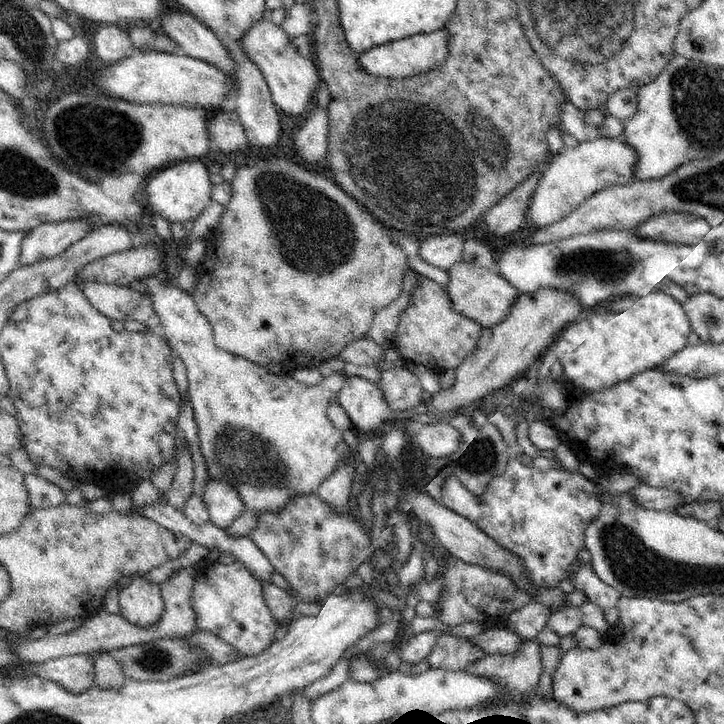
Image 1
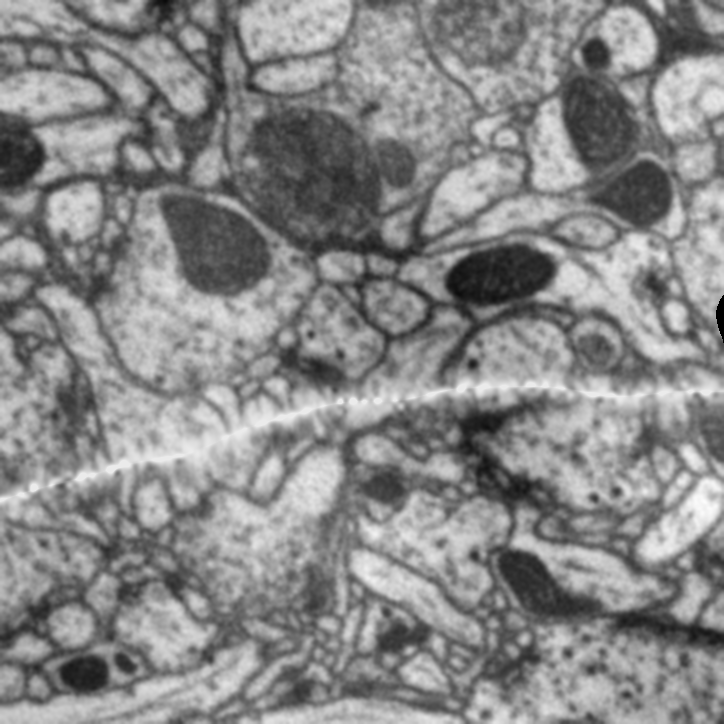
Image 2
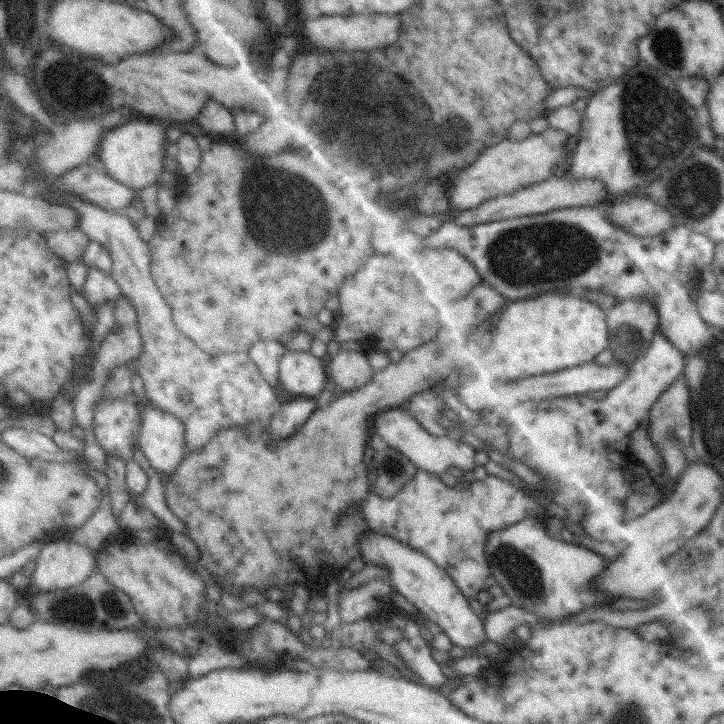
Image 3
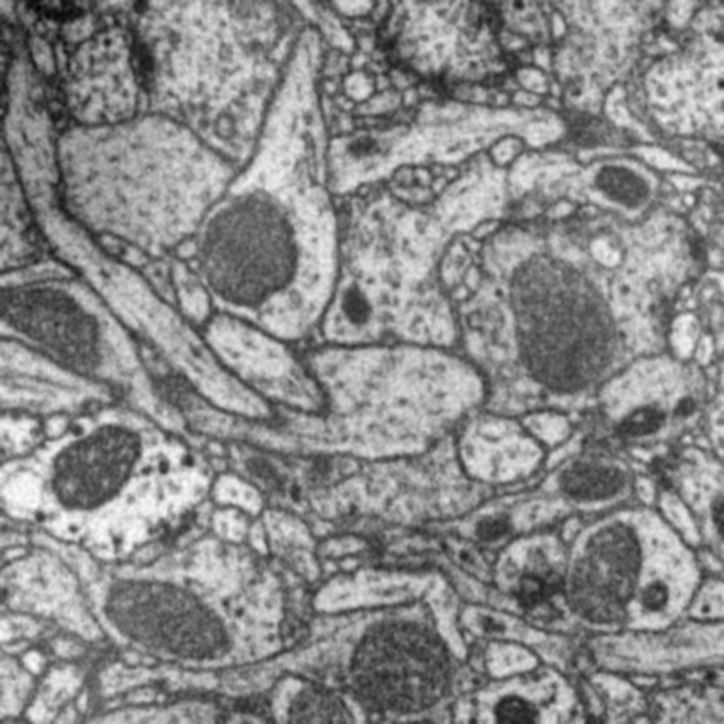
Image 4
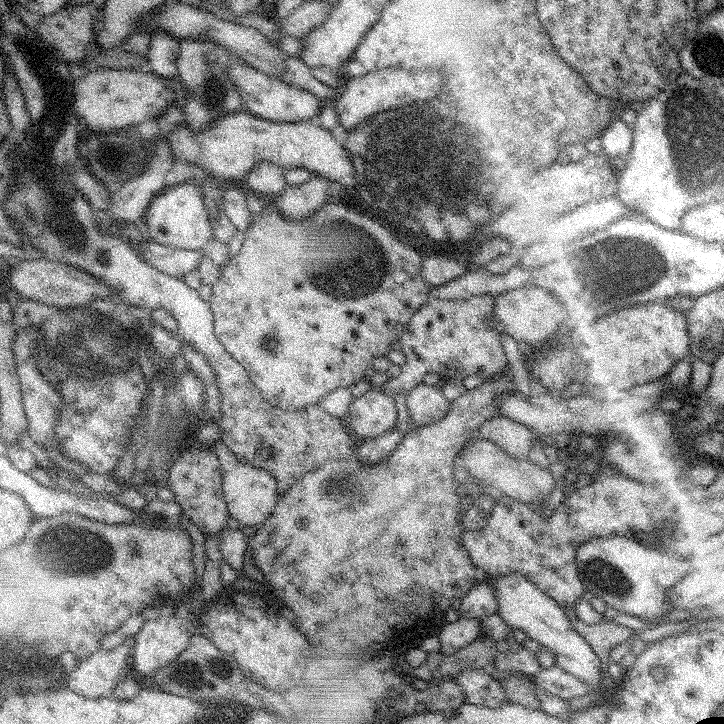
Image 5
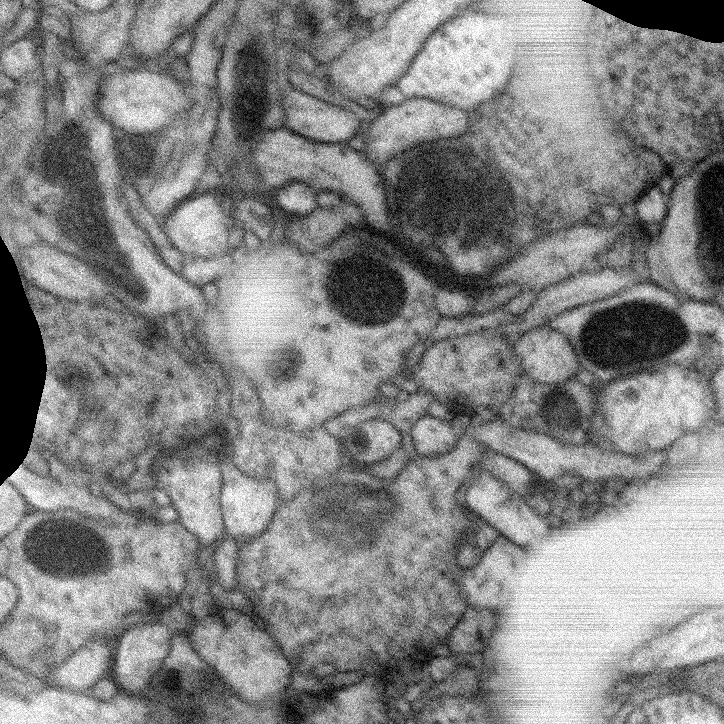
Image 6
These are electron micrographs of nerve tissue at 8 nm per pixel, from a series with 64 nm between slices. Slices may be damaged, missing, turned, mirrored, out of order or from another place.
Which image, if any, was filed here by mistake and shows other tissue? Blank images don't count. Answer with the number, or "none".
4

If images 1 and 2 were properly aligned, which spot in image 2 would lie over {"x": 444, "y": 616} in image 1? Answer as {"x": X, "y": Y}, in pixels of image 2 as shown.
{"x": 353, "y": 647}

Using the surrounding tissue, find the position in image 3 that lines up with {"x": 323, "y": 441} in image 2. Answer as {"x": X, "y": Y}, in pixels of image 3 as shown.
{"x": 338, "y": 412}

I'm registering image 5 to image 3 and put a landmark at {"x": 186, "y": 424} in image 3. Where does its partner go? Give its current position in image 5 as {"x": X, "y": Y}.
{"x": 268, "y": 480}

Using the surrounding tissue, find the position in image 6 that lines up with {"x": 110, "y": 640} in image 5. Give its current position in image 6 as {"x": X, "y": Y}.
{"x": 93, "y": 640}

